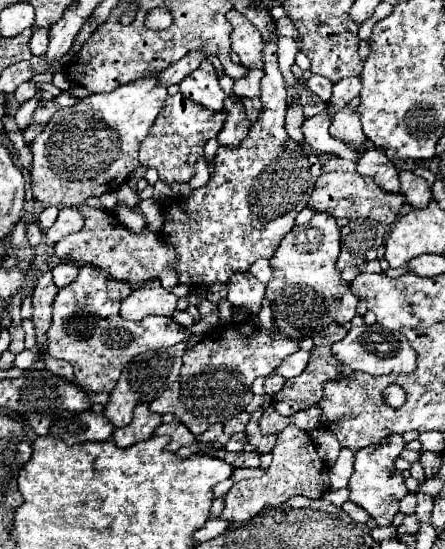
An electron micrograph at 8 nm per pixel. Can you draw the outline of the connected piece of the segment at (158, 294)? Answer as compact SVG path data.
M150 280L138 286L136 290L132 290L132 294L122 300L120 316L134 322L150 314L172 316L172 312L176 310L176 302L178 302L178 296L164 290L160 280Z

